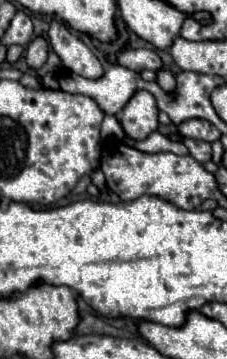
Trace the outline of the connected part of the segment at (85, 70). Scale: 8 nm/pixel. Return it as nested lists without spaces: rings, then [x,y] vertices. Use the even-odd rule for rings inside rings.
[[[51,22],[49,28],[49,44],[53,52],[61,58],[63,66],[79,76],[95,78],[103,74],[101,62],[93,56],[93,52],[75,36],[71,34],[63,24]]]

